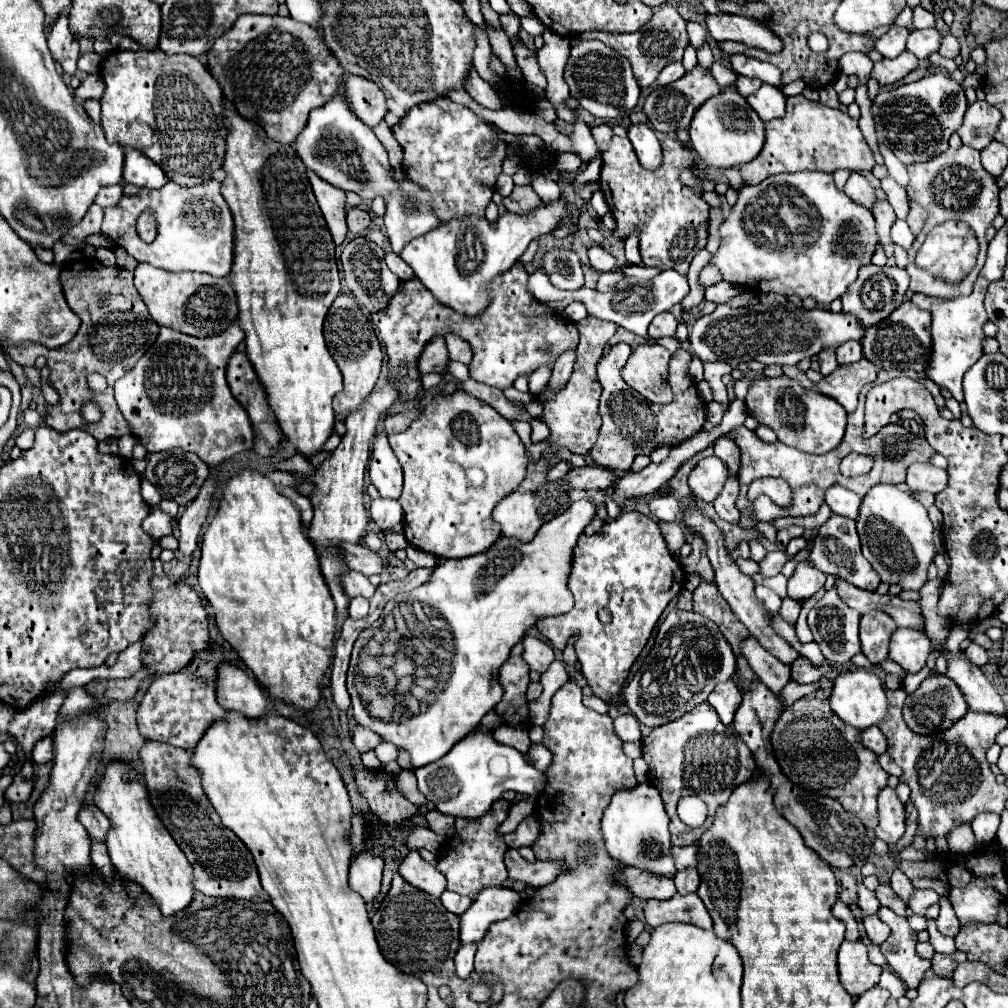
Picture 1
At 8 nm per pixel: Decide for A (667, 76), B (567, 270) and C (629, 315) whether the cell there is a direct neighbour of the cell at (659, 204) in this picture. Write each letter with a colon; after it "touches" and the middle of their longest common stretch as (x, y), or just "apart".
A: apart
B: apart
C: touches (676, 271)

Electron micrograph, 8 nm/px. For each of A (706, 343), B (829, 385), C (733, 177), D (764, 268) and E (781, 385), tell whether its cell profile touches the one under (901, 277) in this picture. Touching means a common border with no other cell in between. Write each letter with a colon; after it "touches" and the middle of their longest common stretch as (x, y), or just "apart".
A: touches (854, 317)
B: apart
C: apart
D: touches (855, 279)
E: apart

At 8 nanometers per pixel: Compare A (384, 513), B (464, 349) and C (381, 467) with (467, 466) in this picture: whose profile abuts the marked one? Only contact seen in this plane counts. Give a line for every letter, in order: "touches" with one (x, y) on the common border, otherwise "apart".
A: touches (402, 509)
B: apart
C: touches (399, 462)

